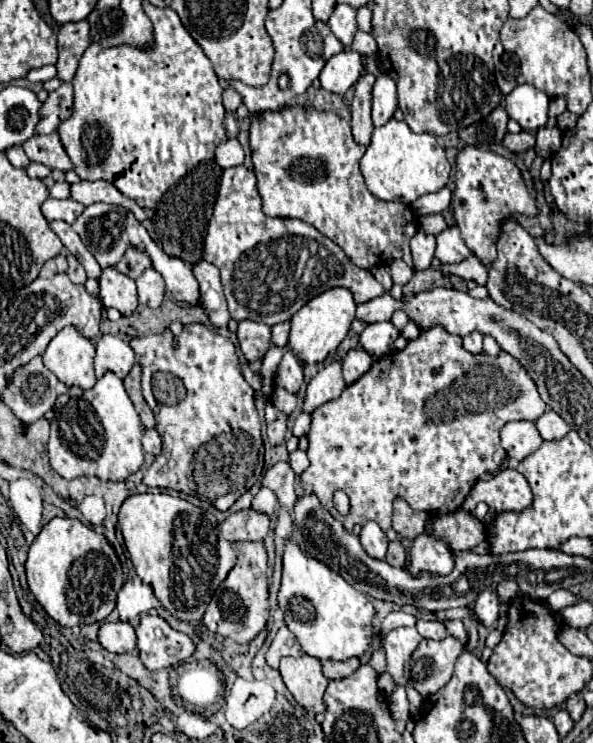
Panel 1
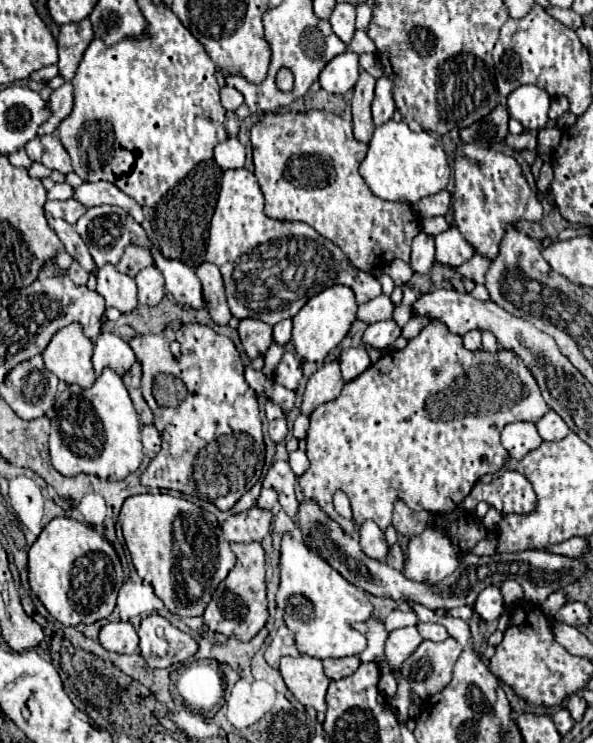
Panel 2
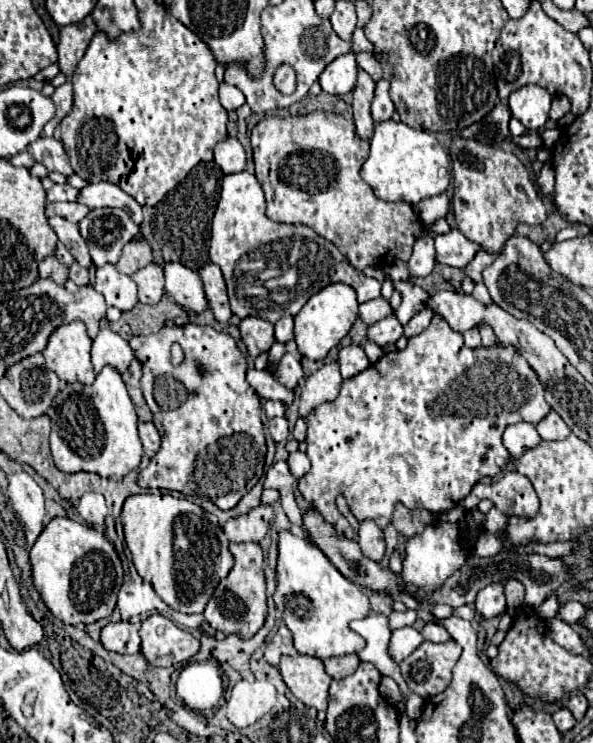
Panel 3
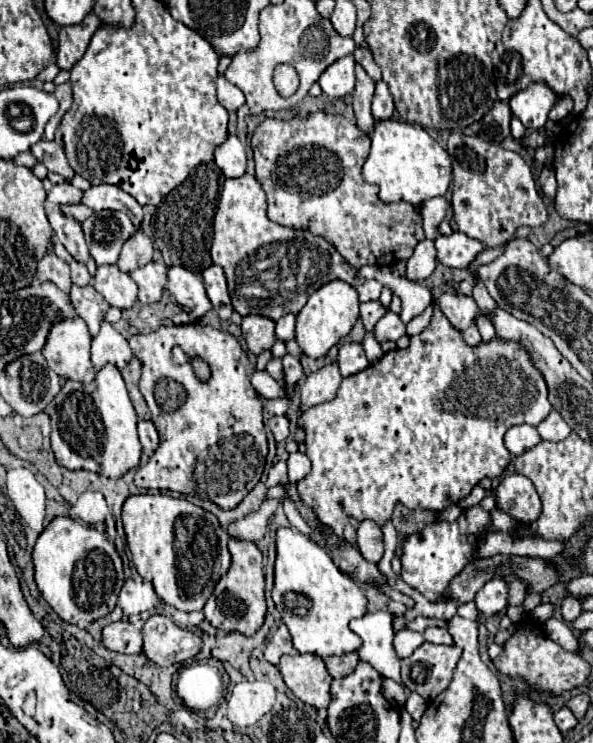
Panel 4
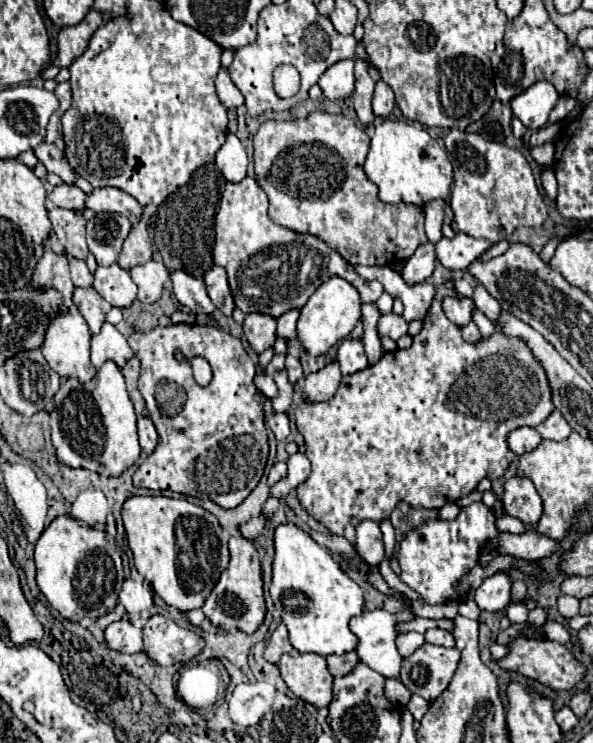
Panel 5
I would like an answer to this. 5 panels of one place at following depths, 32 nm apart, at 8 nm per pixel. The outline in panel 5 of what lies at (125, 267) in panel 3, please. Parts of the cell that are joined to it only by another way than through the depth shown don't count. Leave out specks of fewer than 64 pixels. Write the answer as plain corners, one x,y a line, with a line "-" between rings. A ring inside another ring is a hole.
142,218
140,224
132,226
132,232
128,234
128,240
122,246
122,254
120,254
120,268
124,270
132,270
138,264
144,264
148,260
152,260
152,240
146,232
148,220

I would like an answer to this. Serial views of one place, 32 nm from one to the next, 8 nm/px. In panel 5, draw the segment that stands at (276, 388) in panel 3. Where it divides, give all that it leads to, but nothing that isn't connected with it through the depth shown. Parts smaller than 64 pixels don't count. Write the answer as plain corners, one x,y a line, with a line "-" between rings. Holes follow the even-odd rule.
258,372
258,374
256,374
256,378
254,378
254,386
256,386
266,398
274,398
274,396
278,394
278,386
276,386
276,382
274,382
268,374
264,374
264,372

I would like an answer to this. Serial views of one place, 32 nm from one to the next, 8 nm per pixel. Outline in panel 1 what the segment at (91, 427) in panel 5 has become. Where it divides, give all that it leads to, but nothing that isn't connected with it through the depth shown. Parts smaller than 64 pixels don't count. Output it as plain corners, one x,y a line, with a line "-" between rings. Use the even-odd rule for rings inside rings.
106,372
94,388
82,390
82,388
68,388
68,392
60,394
54,404
54,418
52,418
52,432
48,442
48,456
50,466
66,480
78,478
78,476
96,476
100,480
126,480
130,474
138,472
138,468
144,464
144,452
142,452
142,422
138,412
134,410
134,404
130,402
122,380
-
96,426
102,428
102,432
96,432

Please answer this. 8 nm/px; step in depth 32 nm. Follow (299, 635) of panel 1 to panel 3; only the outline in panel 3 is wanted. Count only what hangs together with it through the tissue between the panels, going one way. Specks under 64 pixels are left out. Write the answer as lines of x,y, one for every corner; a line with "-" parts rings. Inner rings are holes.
288,530
280,532
278,552
278,588
274,602
282,612
284,624
294,636
296,650
320,660
358,654
364,648
364,638
350,630
348,624
370,614
370,602
362,588
356,588
356,584
344,578
306,538
298,538

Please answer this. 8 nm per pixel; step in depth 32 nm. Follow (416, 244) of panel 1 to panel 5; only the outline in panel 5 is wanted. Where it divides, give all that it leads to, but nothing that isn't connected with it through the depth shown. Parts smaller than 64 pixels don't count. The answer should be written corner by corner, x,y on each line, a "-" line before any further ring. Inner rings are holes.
432,242
420,244
420,246
416,248
416,252
412,254
412,258
406,260
402,278
404,278
408,284
424,282
424,280
430,278
430,274
434,272
434,262
436,262
434,244
432,244

